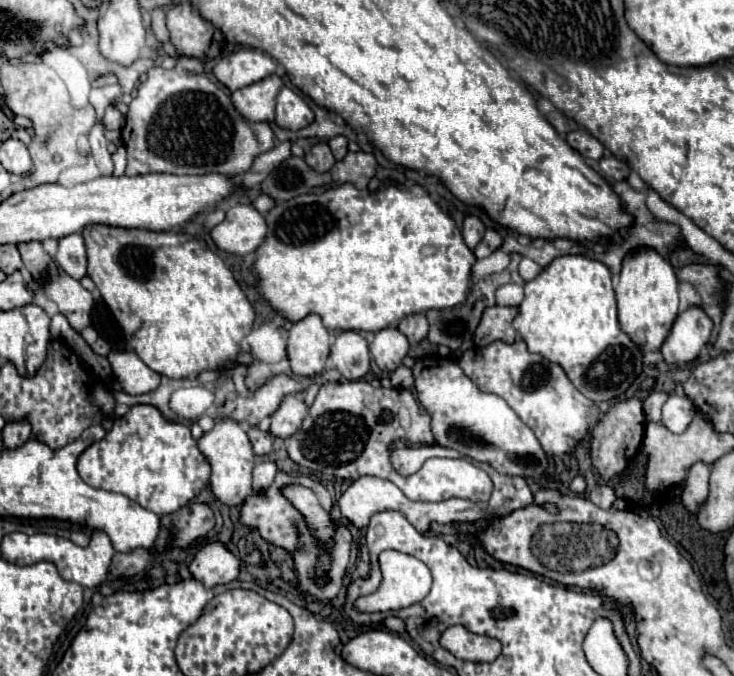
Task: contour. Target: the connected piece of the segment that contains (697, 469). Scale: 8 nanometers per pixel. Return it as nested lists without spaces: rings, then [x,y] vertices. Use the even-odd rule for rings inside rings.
[[[697,462],[691,466],[689,476],[685,480],[685,488],[681,496],[683,506],[695,514],[707,500],[707,492],[709,492],[709,466]]]

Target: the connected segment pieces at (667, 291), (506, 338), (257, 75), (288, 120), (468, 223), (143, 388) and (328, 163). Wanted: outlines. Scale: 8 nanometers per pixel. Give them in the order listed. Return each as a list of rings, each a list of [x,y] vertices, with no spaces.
[[[649,248],[627,256],[619,284],[615,288],[615,296],[621,330],[639,346],[643,354],[659,350],[679,314],[679,284],[673,266]]]
[[[491,306],[485,308],[483,318],[479,322],[479,328],[475,330],[475,344],[487,346],[495,340],[513,344],[517,332],[513,328],[513,318],[517,316],[517,308],[505,308],[505,306]]]
[[[241,48],[223,56],[215,66],[213,74],[221,84],[225,84],[233,92],[275,74],[275,68],[275,60],[263,50]]]
[[[281,88],[277,96],[275,124],[285,130],[301,130],[313,122],[313,110],[307,102],[289,88]]]
[[[469,216],[469,218],[465,218],[461,232],[463,232],[465,244],[473,250],[479,244],[479,240],[483,238],[483,234],[485,234],[485,226],[477,216]]]
[[[111,352],[107,358],[113,366],[113,374],[127,394],[151,392],[161,382],[161,376],[153,372],[135,352]]]
[[[315,144],[309,152],[305,152],[305,162],[315,168],[315,172],[327,172],[333,164],[335,164],[335,158],[329,150],[327,144]]]

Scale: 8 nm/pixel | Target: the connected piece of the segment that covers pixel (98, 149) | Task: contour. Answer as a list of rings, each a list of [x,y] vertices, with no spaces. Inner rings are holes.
[[[95,124],[91,134],[89,134],[89,144],[91,144],[91,156],[101,172],[101,176],[111,176],[113,172],[113,160],[111,160],[111,154],[107,150],[107,140],[103,136],[103,130],[105,126],[103,124]]]

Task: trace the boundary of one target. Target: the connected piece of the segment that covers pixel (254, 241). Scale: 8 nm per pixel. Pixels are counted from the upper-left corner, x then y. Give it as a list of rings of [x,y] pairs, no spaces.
[[[235,204],[227,210],[225,220],[211,230],[211,238],[219,250],[245,256],[257,250],[265,232],[265,220],[251,204]]]

